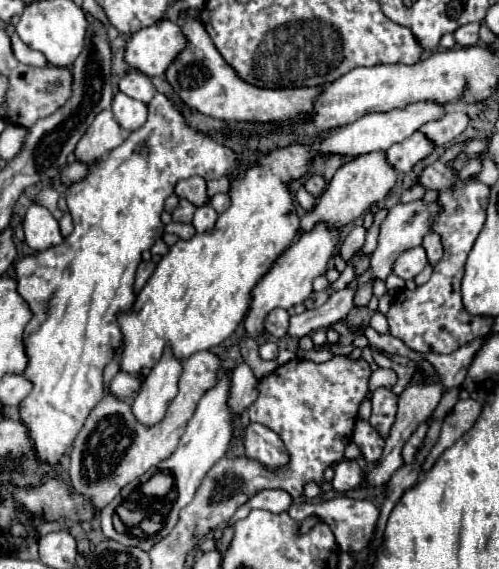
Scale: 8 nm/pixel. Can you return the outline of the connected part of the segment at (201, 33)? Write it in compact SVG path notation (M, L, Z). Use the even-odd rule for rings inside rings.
M189 18L183 26L189 46L179 54L185 56L179 64L177 60L167 68L165 76L173 86L175 94L193 110L223 120L223 122L281 122L287 118L305 118L313 108L313 98L321 88L259 88L241 82L233 68L221 58L219 50L213 46L207 30L199 20Z

